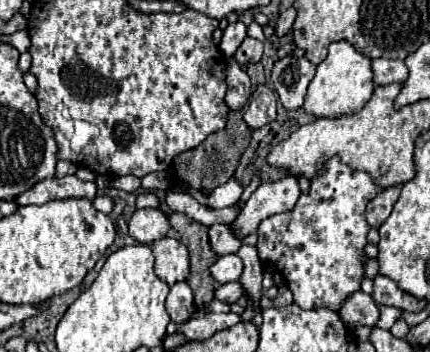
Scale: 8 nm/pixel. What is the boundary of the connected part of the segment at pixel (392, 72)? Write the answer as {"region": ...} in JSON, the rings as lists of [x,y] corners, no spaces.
{"region":[[[385,58],[373,60],[373,72],[375,72],[375,84],[379,86],[393,84],[393,82],[405,82],[409,74],[403,60],[385,60]]]}

